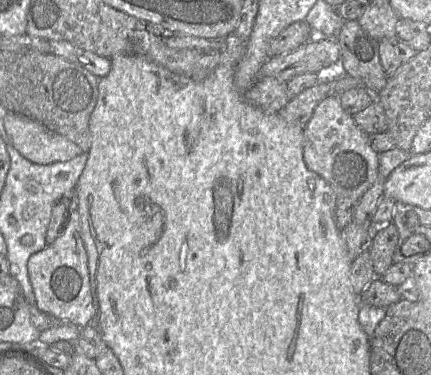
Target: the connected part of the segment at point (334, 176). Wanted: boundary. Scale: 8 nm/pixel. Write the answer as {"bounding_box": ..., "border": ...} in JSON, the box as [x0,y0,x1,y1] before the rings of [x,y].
{"bounding_box":[304,96,379,199],"border":[[[329,96],[315,108],[304,127],[304,161],[322,177],[338,197],[359,199],[378,177],[379,156],[372,149],[368,135],[341,106],[339,96]]]}

